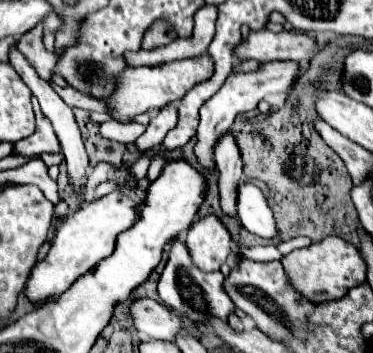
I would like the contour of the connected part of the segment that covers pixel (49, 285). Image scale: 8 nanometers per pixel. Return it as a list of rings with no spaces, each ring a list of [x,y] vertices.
[[[118,190],[100,200],[84,204],[76,214],[68,216],[62,222],[62,226],[58,228],[58,232],[52,240],[52,248],[50,248],[48,256],[32,266],[28,282],[22,290],[24,296],[28,300],[32,300],[32,304],[36,304],[36,306],[50,298],[60,296],[64,290],[70,288],[72,282],[76,282],[76,278],[80,278],[82,274],[92,270],[100,260],[104,260],[106,256],[112,254],[116,236],[120,232],[128,230],[136,222],[136,218],[138,218],[136,200],[122,196]]]

